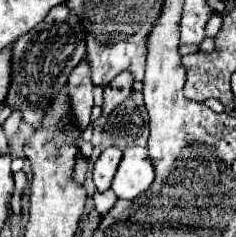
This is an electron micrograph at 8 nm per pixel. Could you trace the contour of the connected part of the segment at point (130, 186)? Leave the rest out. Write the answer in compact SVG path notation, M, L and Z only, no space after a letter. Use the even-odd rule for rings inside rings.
M130 147L118 165L112 189L118 199L134 199L144 193L154 181L154 167L146 147Z

